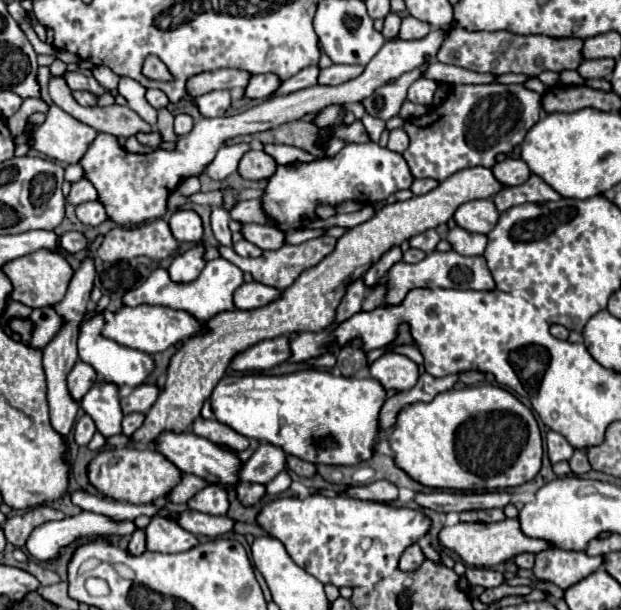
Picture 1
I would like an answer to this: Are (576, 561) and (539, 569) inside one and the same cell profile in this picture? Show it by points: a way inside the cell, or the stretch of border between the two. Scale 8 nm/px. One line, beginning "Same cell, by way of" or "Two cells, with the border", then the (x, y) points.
Same cell, by way of (553, 575)

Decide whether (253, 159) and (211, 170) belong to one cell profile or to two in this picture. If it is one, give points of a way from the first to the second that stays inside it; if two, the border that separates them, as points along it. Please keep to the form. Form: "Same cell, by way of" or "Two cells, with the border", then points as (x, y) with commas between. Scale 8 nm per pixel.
Two cells, with the border (237, 174), (238, 166), (240, 165), (240, 160), (242, 160), (244, 154), (246, 154), (246, 152), (248, 152), (248, 150), (251, 150), (253, 147)

